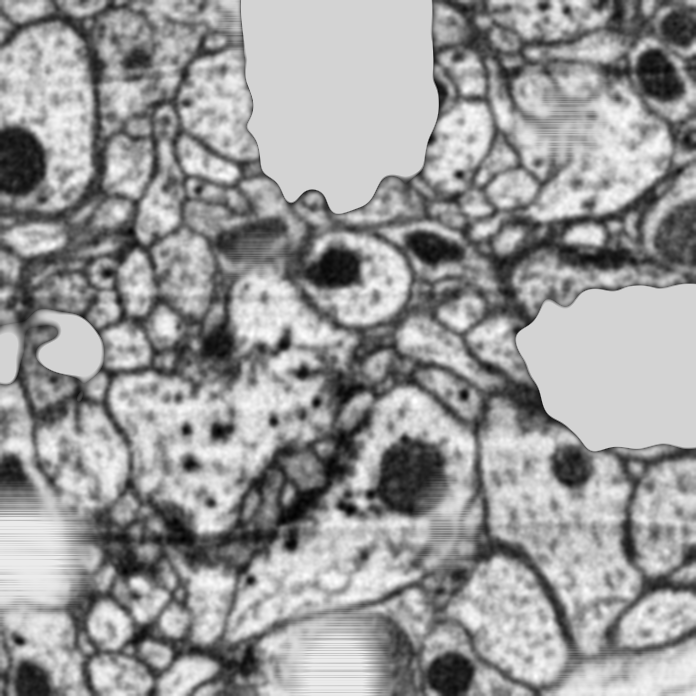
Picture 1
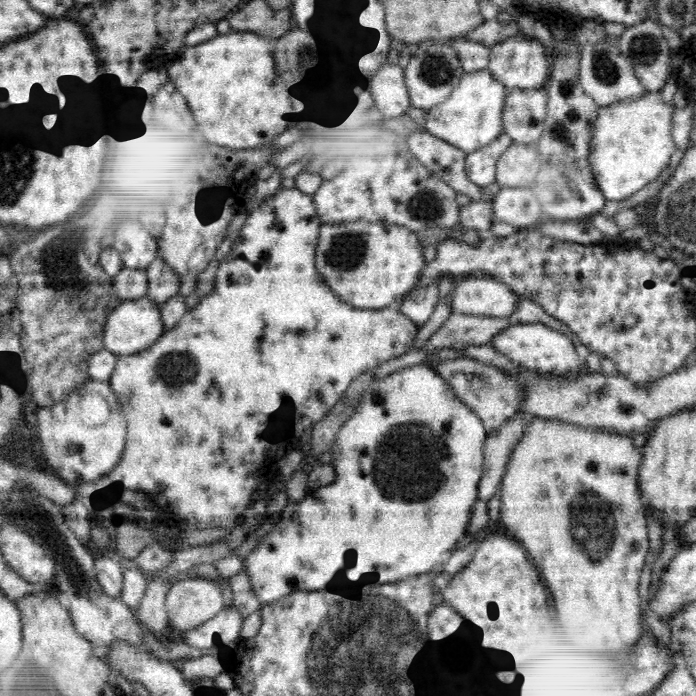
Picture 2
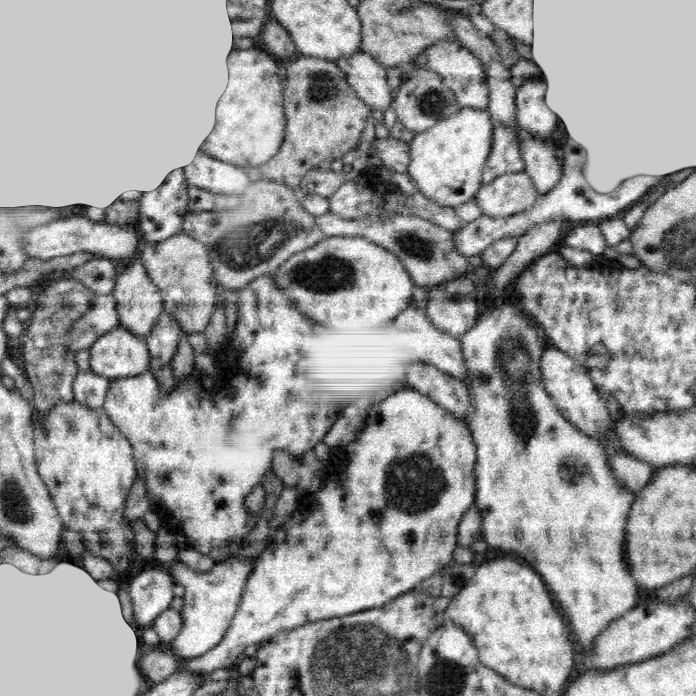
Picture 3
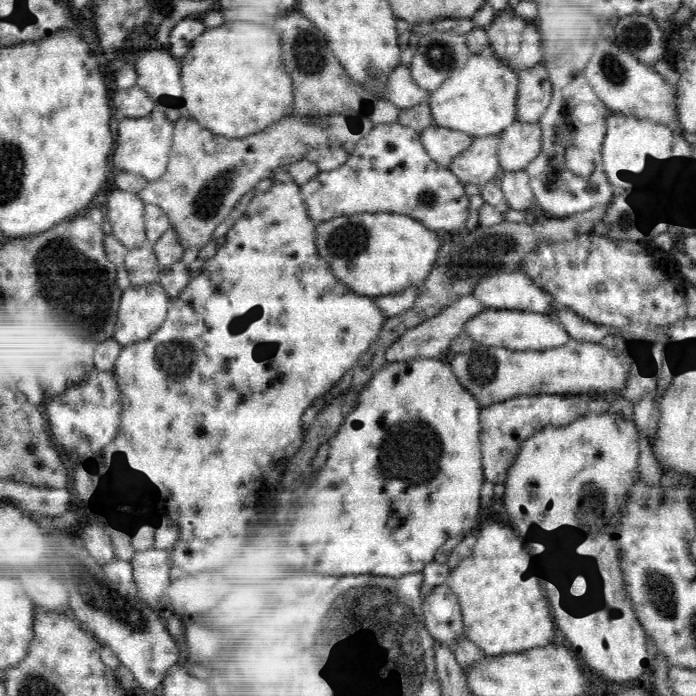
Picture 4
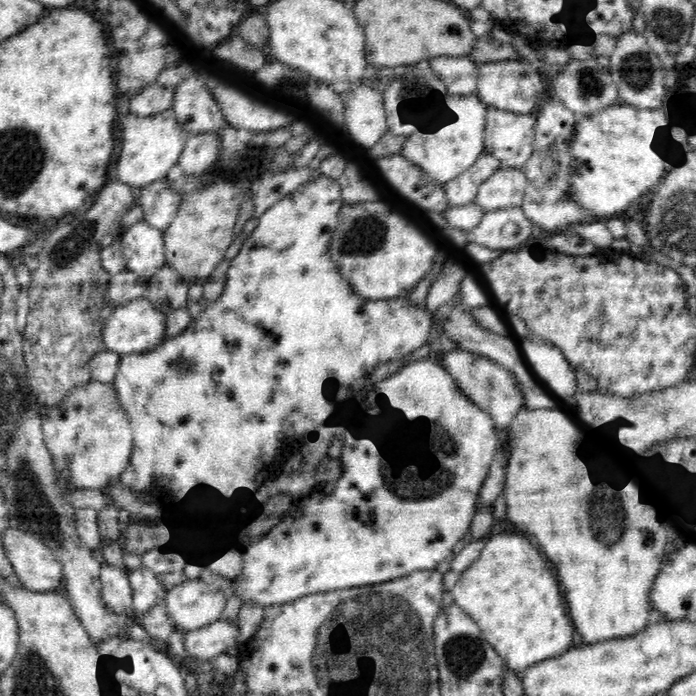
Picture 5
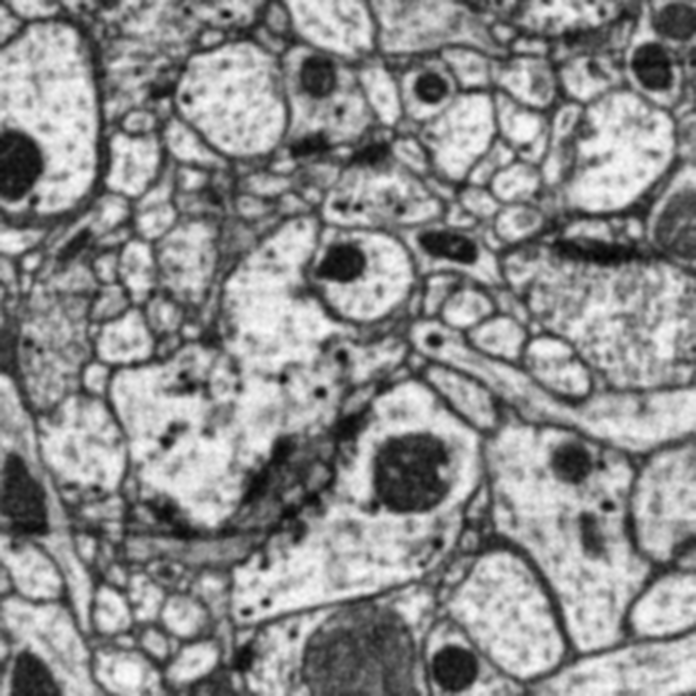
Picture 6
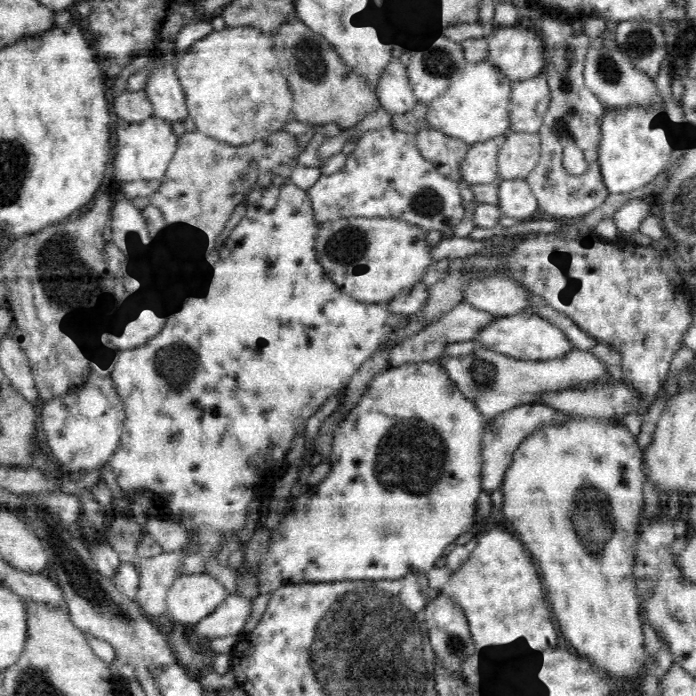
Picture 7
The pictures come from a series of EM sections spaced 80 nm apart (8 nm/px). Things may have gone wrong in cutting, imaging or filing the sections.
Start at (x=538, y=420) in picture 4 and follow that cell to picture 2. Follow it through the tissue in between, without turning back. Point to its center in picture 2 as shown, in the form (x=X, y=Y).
(x=498, y=446)

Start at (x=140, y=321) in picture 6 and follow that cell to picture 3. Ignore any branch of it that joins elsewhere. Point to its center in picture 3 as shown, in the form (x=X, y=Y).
(x=119, y=354)

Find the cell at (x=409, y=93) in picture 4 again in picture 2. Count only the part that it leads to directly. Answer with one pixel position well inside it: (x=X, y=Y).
(x=389, y=91)

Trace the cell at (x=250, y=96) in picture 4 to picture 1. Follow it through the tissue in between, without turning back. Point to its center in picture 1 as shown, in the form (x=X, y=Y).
(x=233, y=100)

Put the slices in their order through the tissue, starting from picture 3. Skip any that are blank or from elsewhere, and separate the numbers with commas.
3, 1, 6, 5, 2, 7, 4

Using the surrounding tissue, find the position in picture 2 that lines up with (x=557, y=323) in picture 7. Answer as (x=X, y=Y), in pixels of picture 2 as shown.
(x=557, y=323)

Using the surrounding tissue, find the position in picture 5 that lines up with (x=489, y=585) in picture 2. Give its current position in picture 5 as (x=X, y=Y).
(x=497, y=576)

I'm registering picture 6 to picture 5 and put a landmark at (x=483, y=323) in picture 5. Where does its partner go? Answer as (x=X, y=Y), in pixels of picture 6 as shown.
(x=469, y=338)

